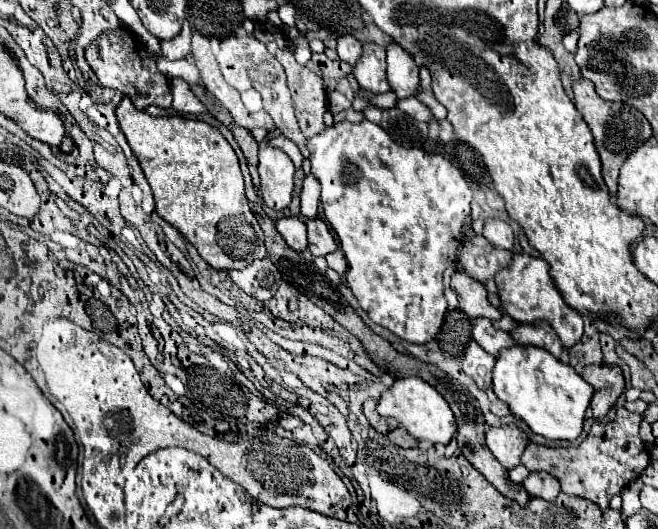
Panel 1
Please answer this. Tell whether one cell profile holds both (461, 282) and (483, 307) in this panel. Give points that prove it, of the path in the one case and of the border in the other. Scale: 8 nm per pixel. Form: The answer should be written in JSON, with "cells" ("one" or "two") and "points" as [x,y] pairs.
{"cells":"one","points":[[472,296]]}

